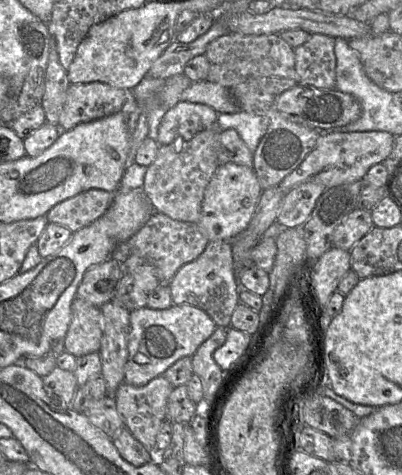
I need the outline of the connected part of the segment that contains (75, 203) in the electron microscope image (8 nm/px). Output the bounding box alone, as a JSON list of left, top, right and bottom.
[45,189,115,233]

